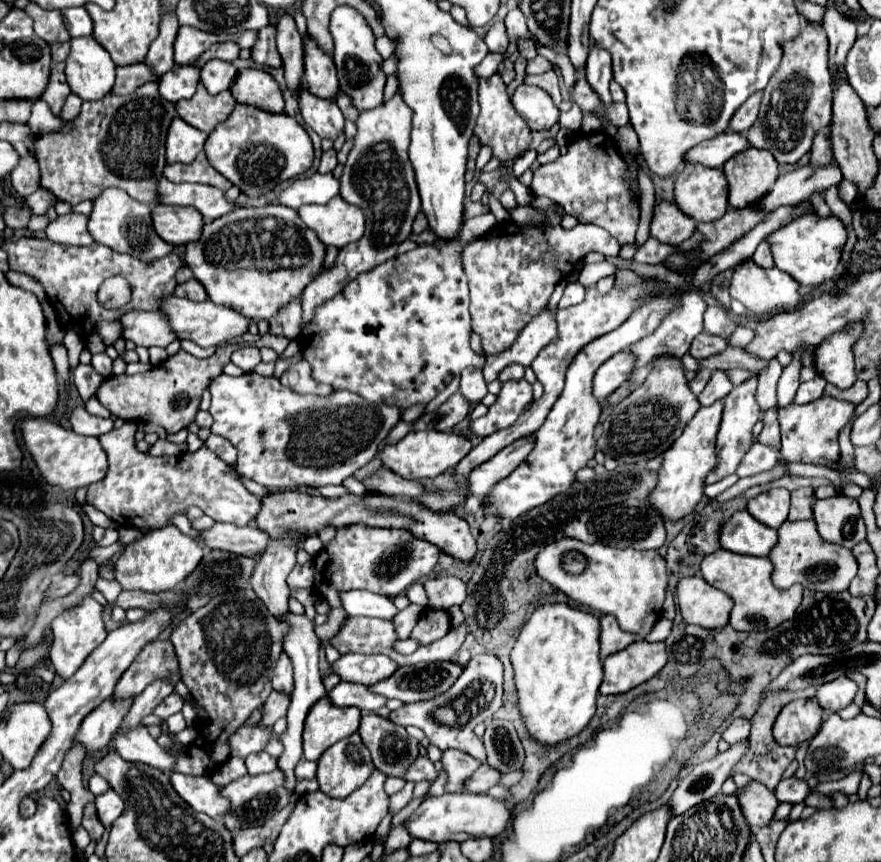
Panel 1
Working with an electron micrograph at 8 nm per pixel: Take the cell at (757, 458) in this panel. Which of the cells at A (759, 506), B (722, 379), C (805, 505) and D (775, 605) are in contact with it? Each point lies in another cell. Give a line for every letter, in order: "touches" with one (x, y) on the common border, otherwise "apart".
A: apart
B: apart
C: apart
D: apart

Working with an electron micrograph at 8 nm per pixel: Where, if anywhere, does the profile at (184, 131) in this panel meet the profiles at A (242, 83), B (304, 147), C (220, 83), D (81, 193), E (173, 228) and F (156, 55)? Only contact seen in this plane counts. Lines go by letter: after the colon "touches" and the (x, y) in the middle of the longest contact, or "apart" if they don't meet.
A: apart
B: touches (204, 142)
C: apart
D: touches (165, 139)
E: apart
F: apart

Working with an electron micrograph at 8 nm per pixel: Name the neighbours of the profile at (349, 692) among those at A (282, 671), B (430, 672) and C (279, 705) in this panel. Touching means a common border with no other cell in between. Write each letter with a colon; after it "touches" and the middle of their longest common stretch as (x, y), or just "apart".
A: apart
B: touches (377, 693)
C: apart

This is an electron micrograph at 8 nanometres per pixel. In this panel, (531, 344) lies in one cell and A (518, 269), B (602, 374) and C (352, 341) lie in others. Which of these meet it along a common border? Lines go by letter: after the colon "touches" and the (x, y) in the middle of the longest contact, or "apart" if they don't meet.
A: touches (518, 334)
B: apart
C: touches (485, 363)

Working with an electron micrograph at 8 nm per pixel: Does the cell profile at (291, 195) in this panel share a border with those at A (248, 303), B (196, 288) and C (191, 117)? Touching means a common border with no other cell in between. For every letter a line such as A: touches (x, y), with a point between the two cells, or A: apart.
A: touches (286, 206)
B: apart
C: apart

